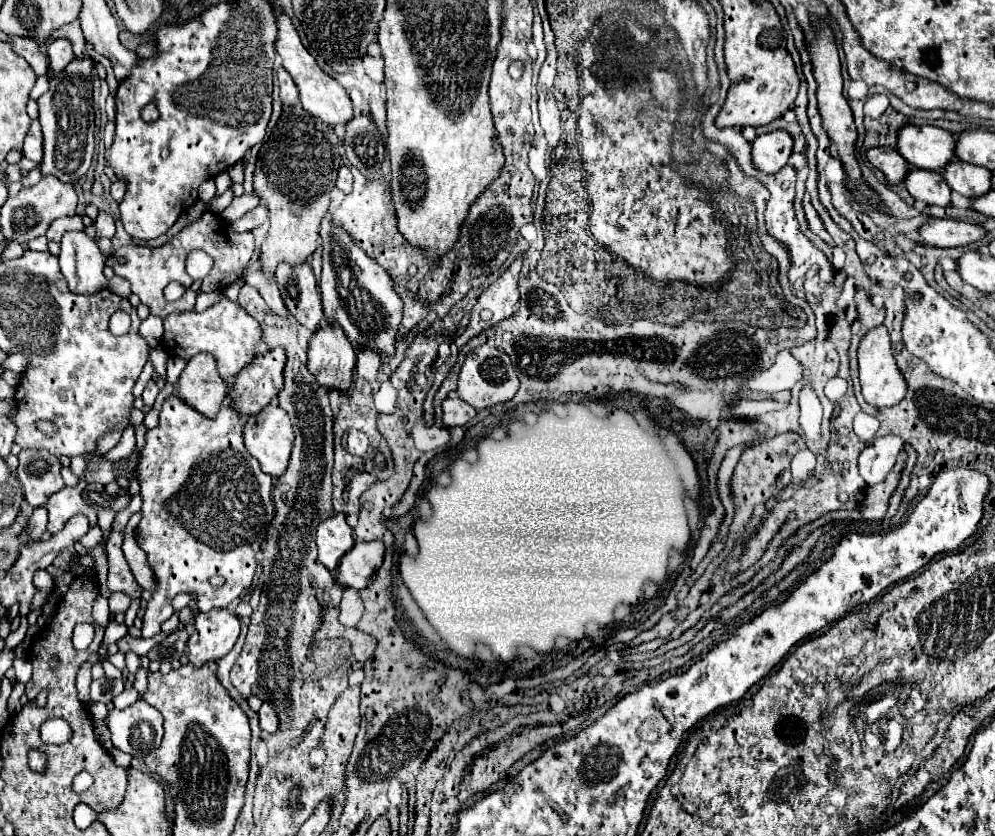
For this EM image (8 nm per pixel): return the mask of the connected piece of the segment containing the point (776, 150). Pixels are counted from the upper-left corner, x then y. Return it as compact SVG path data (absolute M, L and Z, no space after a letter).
M774 130L768 134L760 134L752 142L752 160L758 170L762 172L776 172L786 166L792 154L792 136L786 130Z

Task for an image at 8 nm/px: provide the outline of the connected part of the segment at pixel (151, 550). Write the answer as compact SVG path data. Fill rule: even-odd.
M172 394L162 404L158 426L146 434L146 446L138 464L142 518L136 526L136 542L148 556L150 568L156 576L156 590L146 606L142 628L144 638L160 632L160 624L170 618L170 602L176 594L194 592L198 596L200 612L210 612L226 608L252 584L256 570L254 554L266 538L274 506L270 504L272 478L260 470L256 458L246 450L242 438L244 424L244 414L230 404L222 406L216 418L209 419L188 406L180 396ZM212 576L222 576L224 584L212 586Z

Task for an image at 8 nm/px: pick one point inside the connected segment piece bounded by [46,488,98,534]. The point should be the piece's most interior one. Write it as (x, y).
(61, 506)

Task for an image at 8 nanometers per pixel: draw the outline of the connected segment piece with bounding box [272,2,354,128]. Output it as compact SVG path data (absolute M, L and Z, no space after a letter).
M272 2L272 6L274 6L274 14L276 14L276 26L278 26L278 36L276 36L274 48L276 48L278 56L282 58L284 70L294 78L294 82L296 82L296 86L300 90L300 102L302 102L304 110L310 112L312 116L316 116L318 120L322 120L324 124L328 124L330 128L346 126L354 116L348 92L334 78L330 78L328 74L324 74L320 70L320 66L316 64L314 56L302 46L300 36L298 36L296 28L292 26L290 16L286 16L282 10L278 10L274 2Z

